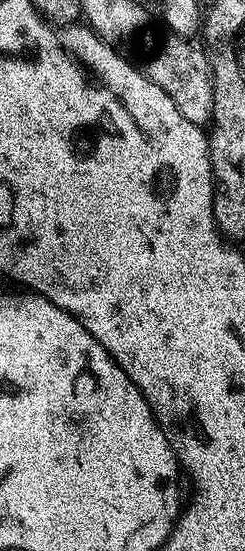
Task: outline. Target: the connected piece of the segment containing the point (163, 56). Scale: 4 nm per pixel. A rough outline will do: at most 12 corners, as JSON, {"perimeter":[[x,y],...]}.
{"perimeter":[[169,34],[142,71],[194,125],[212,122],[199,42]]}

